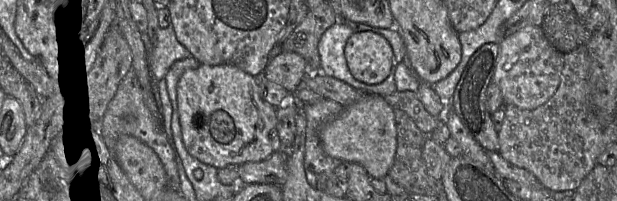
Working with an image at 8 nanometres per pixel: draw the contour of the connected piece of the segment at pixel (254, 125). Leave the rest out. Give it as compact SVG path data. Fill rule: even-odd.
M200 64L196 69L185 71L178 81L177 102L185 149L200 162L223 169L229 165L261 162L274 153L271 132L277 125L277 109L262 100L259 78L240 68Z

